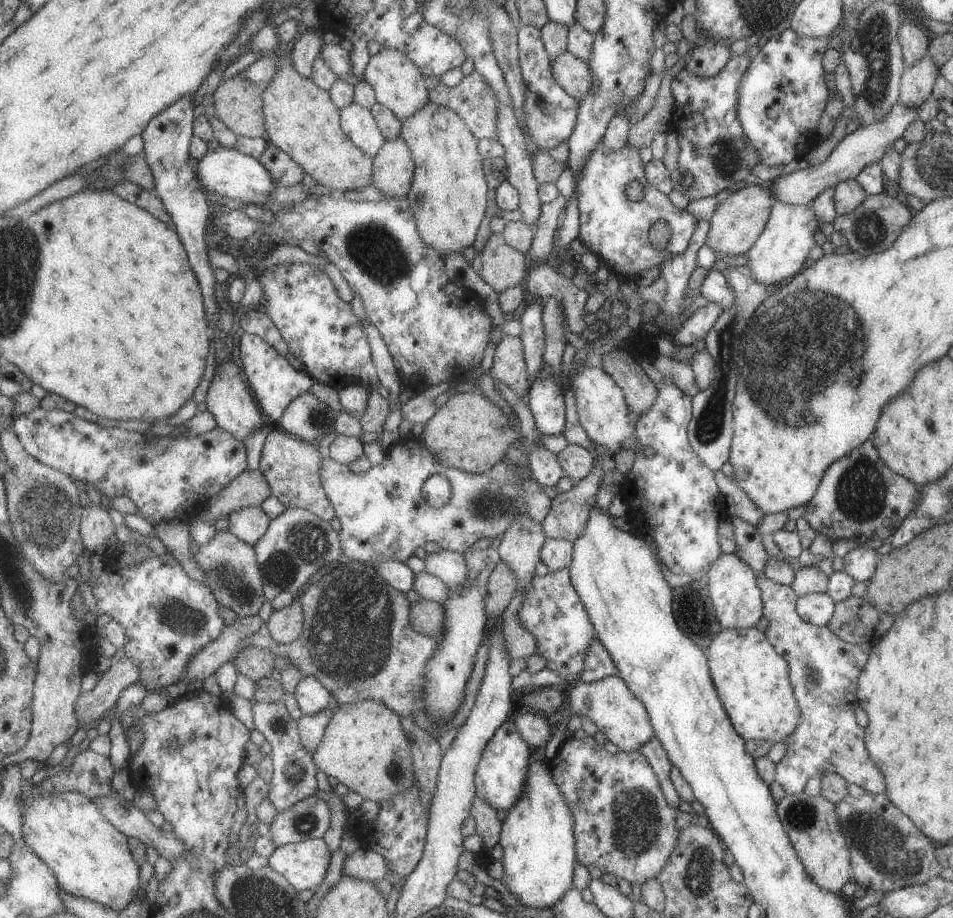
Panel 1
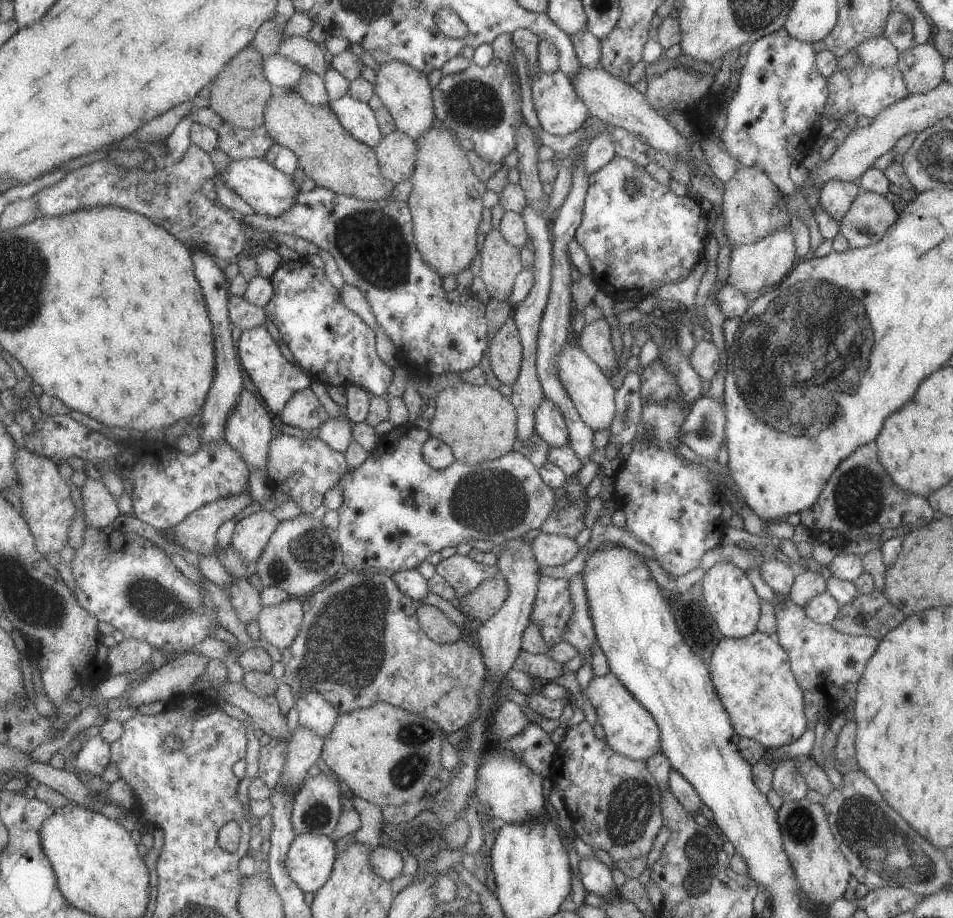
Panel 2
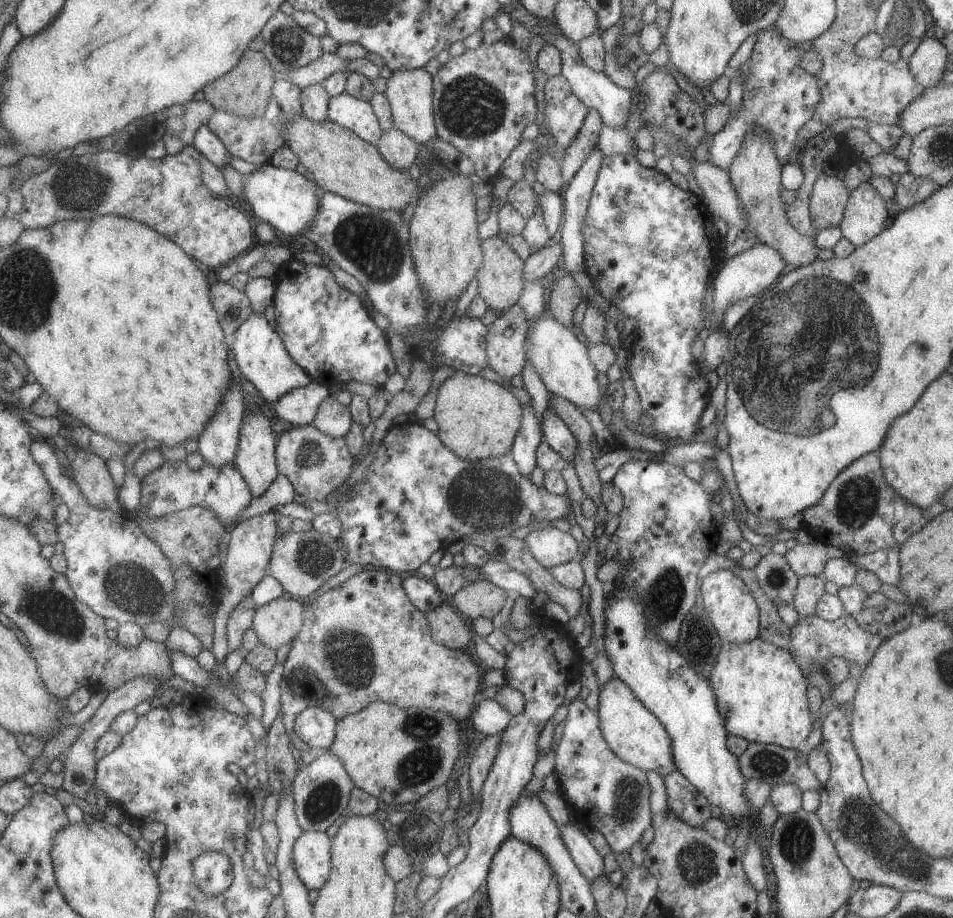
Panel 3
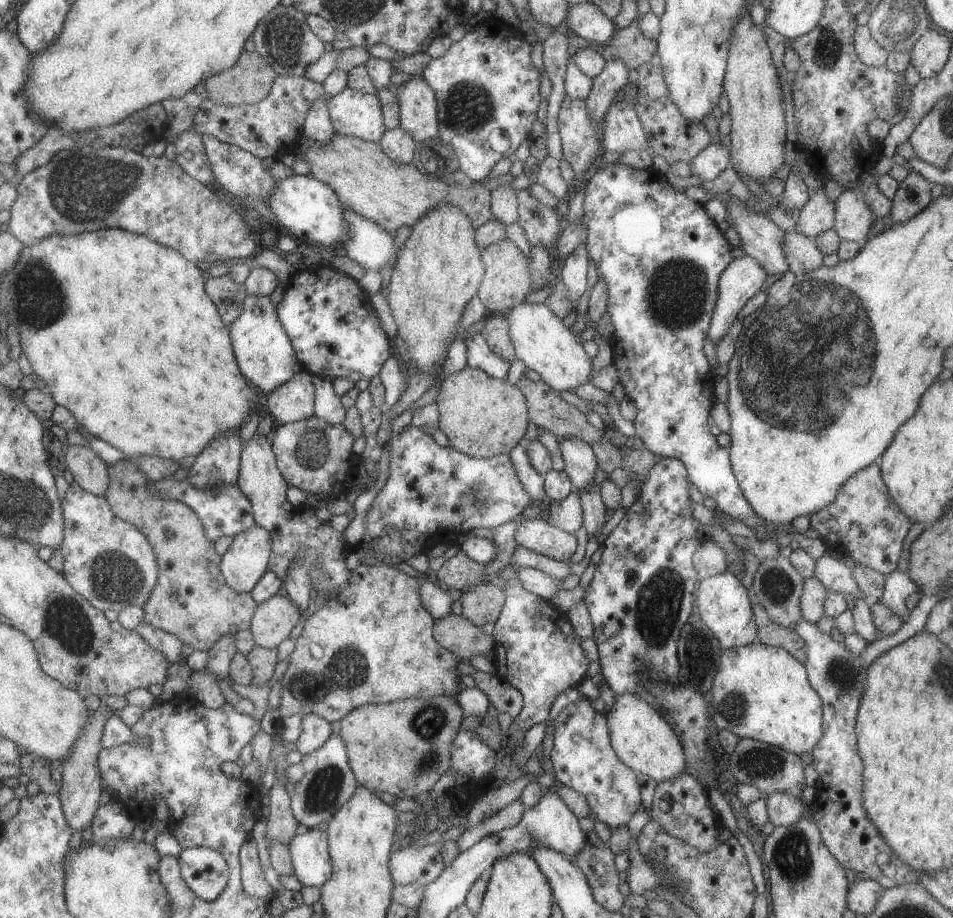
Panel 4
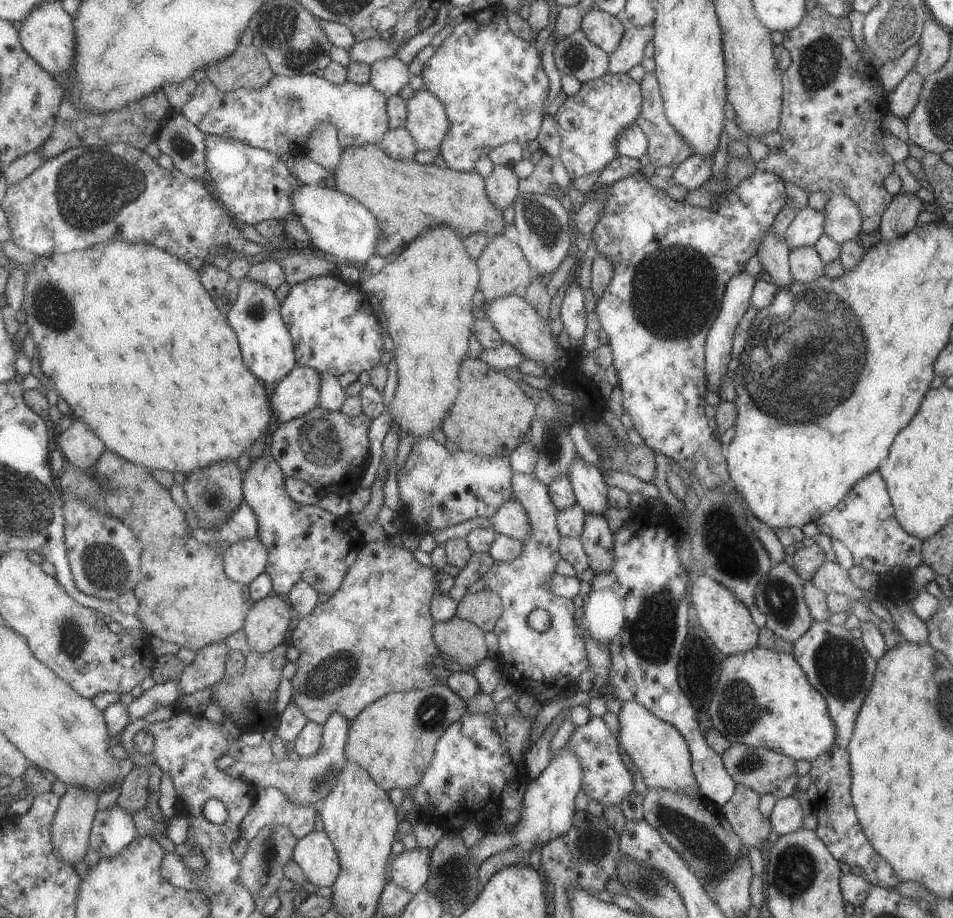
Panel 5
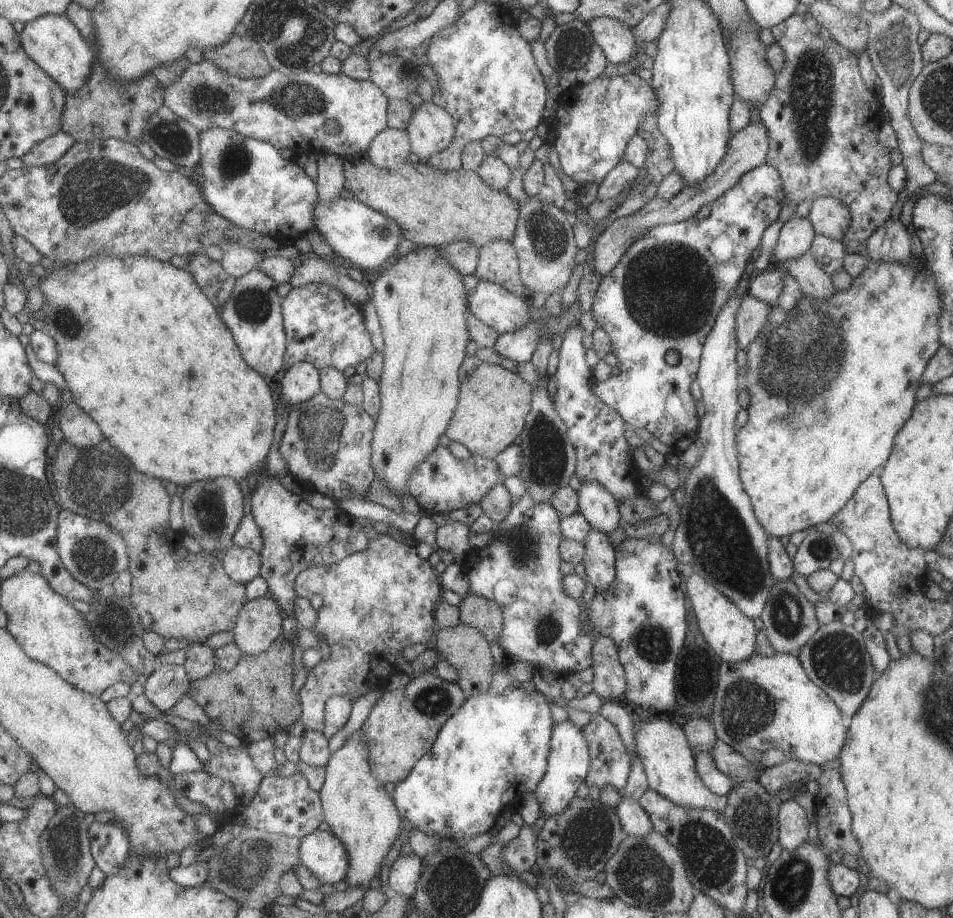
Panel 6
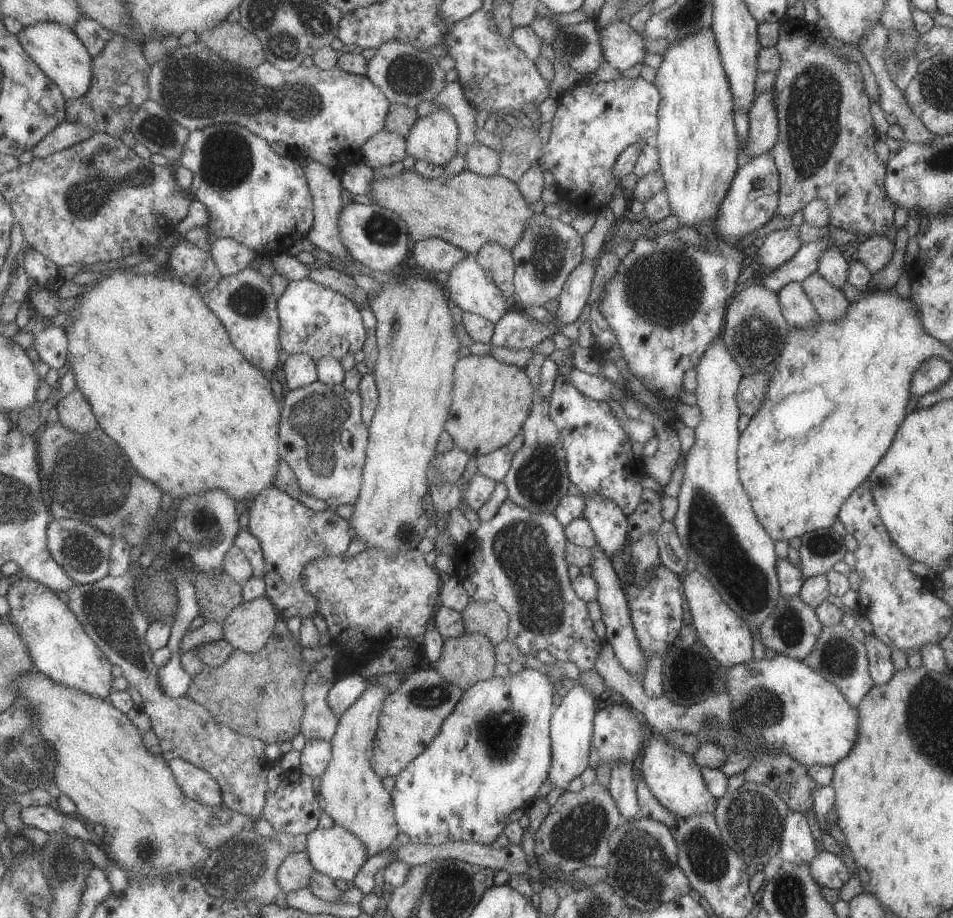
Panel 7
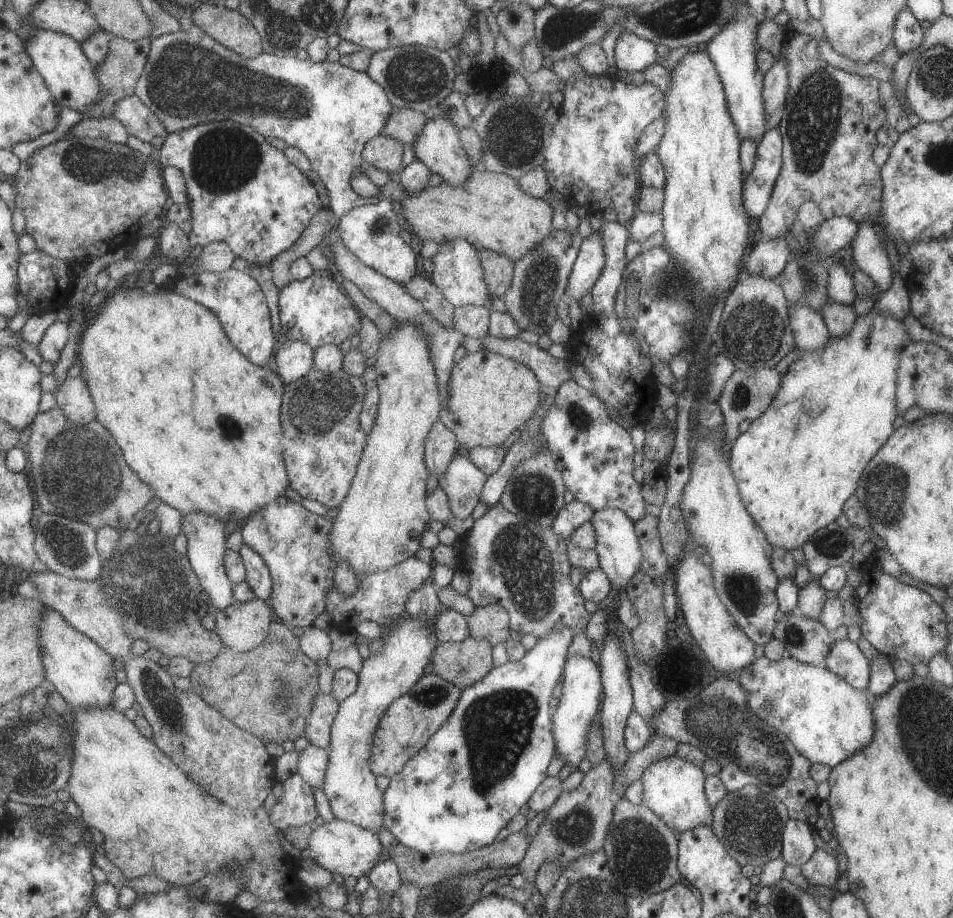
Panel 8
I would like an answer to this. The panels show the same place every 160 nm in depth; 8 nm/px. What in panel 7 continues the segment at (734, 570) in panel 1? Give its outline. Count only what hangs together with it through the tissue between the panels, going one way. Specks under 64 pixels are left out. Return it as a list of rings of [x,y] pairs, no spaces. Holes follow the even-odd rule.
[[[691,571],[682,577],[683,594],[685,594],[692,624],[699,640],[707,646],[707,650],[713,654],[713,658],[721,666],[735,666],[736,664],[751,661],[751,631],[748,624],[735,614],[722,600],[719,593],[709,584],[700,572]]]

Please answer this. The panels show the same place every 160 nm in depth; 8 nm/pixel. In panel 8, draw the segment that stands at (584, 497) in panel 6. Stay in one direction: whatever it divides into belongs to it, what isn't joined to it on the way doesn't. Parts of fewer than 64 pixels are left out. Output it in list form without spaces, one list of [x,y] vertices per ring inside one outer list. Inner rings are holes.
[[[600,508],[593,511],[589,522],[594,528],[596,544],[594,549],[600,569],[609,579],[610,584],[615,586],[616,592],[621,591],[621,600],[624,588],[629,579],[634,576],[642,557],[633,528],[634,522],[623,511],[614,508]]]

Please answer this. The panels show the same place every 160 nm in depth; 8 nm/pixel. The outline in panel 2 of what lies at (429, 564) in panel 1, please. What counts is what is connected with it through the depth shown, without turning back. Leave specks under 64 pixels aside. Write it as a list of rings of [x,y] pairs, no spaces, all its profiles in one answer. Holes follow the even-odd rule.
[[[453,555],[446,560],[441,560],[435,568],[435,573],[443,578],[453,591],[457,598],[469,594],[479,583],[487,578],[493,578],[499,573],[496,564],[493,566],[484,566],[475,563],[467,556]]]

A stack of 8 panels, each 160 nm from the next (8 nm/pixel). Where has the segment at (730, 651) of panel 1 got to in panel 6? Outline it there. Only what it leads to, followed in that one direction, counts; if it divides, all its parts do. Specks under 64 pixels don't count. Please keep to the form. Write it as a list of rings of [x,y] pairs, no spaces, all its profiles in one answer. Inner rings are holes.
[[[754,652],[751,656],[739,662],[726,663],[721,661],[721,664],[719,664],[717,692],[715,692],[715,704],[713,704],[713,714],[710,723],[712,724],[717,739],[733,748],[733,750],[737,751],[740,755],[743,755],[747,761],[759,763],[762,768],[772,767],[780,762],[791,759],[818,765],[831,759],[837,759],[847,732],[847,720],[841,714],[841,711],[839,711],[835,704],[833,704],[833,701],[824,694],[823,690],[817,688],[817,686],[808,679],[808,676],[801,666],[800,660],[789,653],[775,653],[773,656],[764,657]]]

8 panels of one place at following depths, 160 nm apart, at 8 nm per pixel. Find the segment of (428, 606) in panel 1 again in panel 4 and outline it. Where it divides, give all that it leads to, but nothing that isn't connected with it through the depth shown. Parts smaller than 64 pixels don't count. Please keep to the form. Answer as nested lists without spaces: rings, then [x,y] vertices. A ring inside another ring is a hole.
[[[457,609],[442,619],[434,619],[432,637],[459,661],[469,662],[475,655],[487,654],[494,645],[494,636],[486,635],[469,622]]]

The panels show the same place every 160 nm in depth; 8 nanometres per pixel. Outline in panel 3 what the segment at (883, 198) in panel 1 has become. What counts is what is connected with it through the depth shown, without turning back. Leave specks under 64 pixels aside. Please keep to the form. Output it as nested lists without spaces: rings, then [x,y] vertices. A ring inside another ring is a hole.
[[[867,180],[848,194],[838,228],[844,239],[858,247],[877,236],[886,227],[885,220],[885,201]]]

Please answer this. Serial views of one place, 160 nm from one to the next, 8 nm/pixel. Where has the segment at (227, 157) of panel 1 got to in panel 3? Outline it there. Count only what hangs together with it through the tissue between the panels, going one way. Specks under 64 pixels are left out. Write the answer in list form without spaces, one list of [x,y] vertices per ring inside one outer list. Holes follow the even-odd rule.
[[[269,162],[260,165],[256,171],[244,174],[242,181],[244,206],[251,217],[266,222],[285,236],[302,236],[302,230],[311,224],[318,209],[318,198],[313,193],[314,182],[306,180],[295,169],[282,169]]]

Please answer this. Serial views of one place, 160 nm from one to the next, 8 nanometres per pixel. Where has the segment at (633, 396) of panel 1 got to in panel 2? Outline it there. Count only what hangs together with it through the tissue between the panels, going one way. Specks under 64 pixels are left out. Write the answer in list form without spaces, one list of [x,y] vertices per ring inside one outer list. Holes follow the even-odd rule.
[[[604,318],[593,320],[583,327],[577,340],[581,350],[601,371],[611,374],[611,377],[617,372],[618,358],[615,358],[610,342],[610,328]]]

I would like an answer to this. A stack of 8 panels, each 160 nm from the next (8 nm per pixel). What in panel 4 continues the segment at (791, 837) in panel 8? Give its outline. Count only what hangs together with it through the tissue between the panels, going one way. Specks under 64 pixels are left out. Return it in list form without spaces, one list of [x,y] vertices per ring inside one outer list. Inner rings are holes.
[[[772,792],[764,798],[768,821],[773,826],[793,824],[799,817],[803,816],[804,806],[798,795],[784,792]]]

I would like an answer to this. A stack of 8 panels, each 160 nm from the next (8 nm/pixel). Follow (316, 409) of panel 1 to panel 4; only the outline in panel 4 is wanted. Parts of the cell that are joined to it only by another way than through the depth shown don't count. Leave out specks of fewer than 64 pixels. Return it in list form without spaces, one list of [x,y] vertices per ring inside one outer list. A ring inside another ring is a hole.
[[[301,370],[266,395],[267,414],[273,418],[275,425],[302,421],[314,414],[311,376],[307,370]]]

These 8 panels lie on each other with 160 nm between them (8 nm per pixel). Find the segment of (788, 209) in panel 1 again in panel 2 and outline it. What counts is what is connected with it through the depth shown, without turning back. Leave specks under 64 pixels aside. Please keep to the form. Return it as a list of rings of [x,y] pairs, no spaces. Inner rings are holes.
[[[789,226],[775,230],[775,232],[767,234],[762,240],[752,244],[731,244],[730,249],[731,262],[729,262],[726,283],[743,294],[758,292],[761,288],[779,283],[783,276],[791,271],[793,260],[796,258],[793,236]]]

